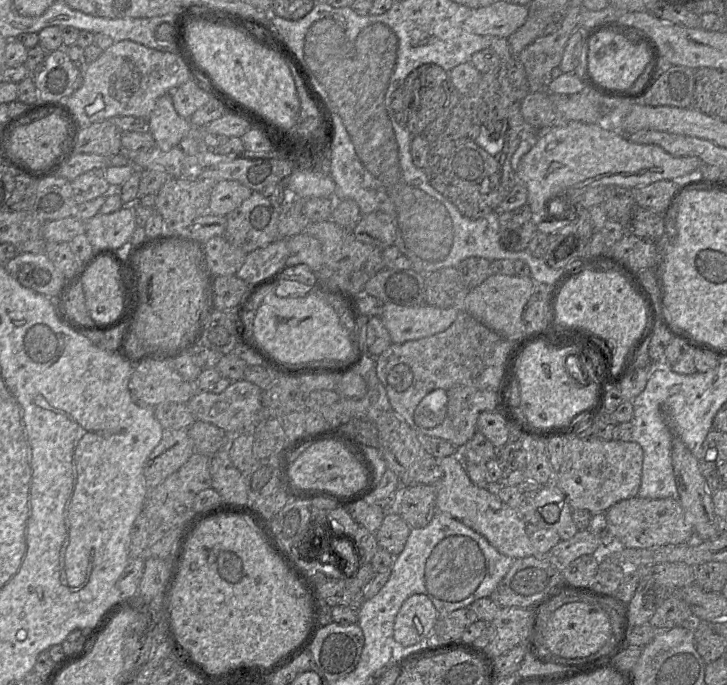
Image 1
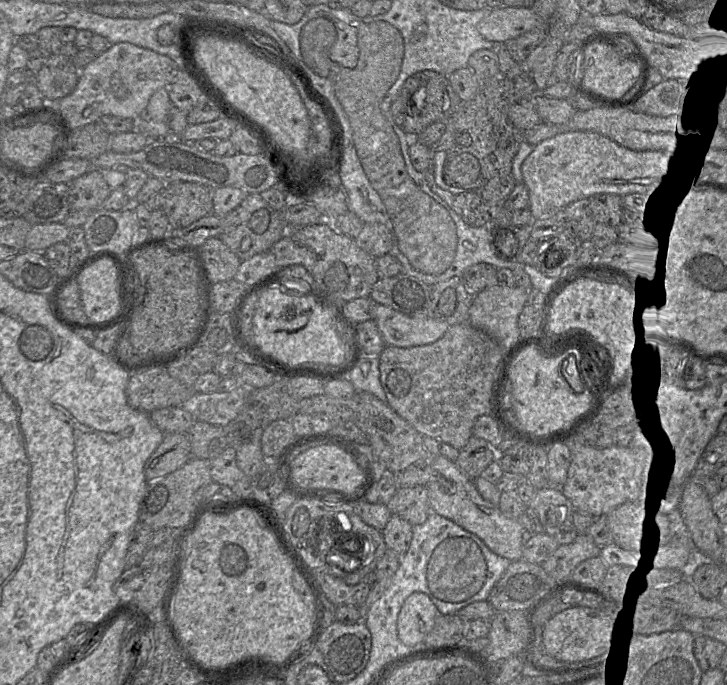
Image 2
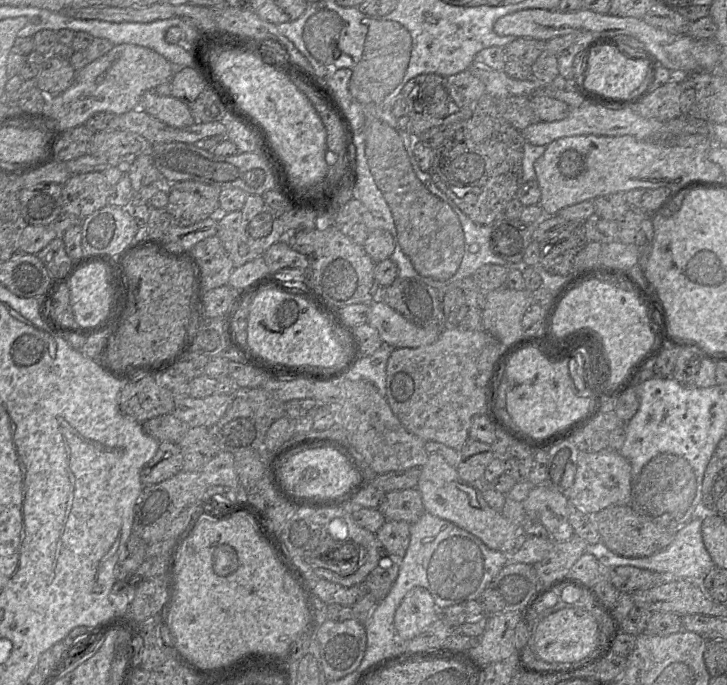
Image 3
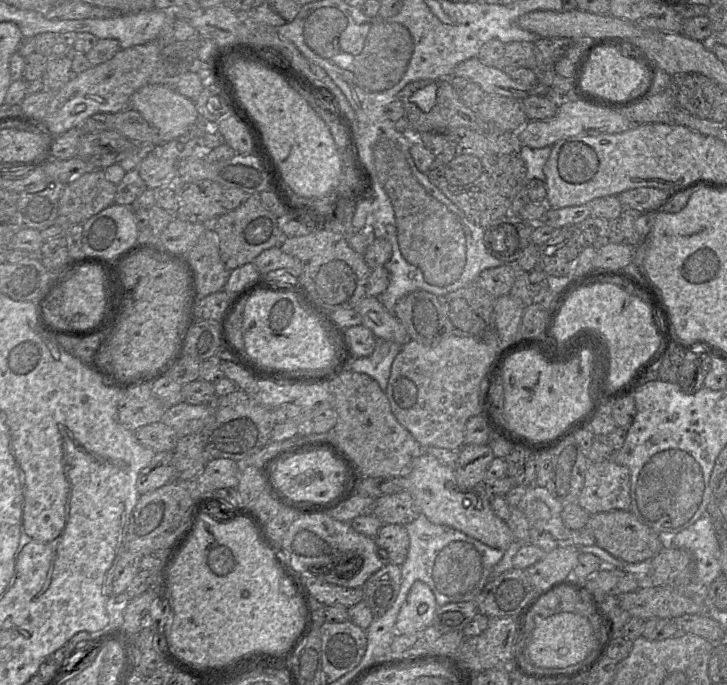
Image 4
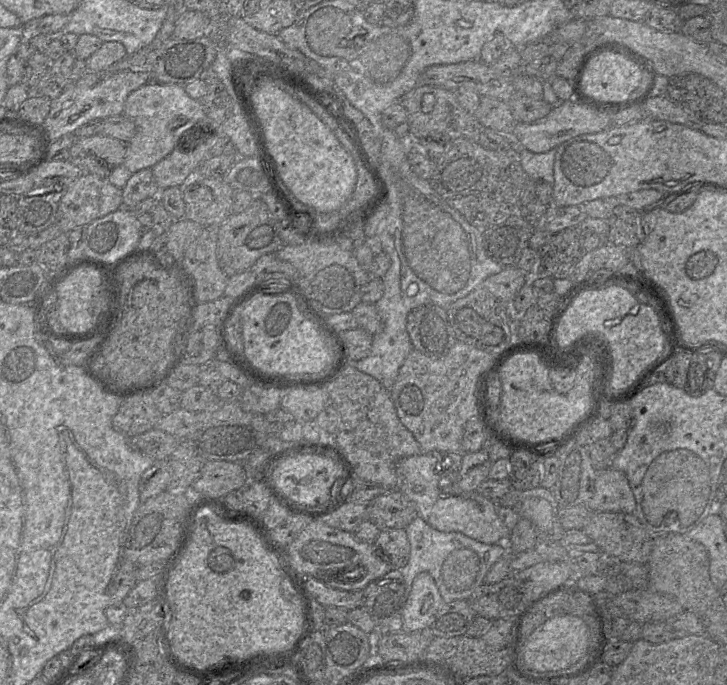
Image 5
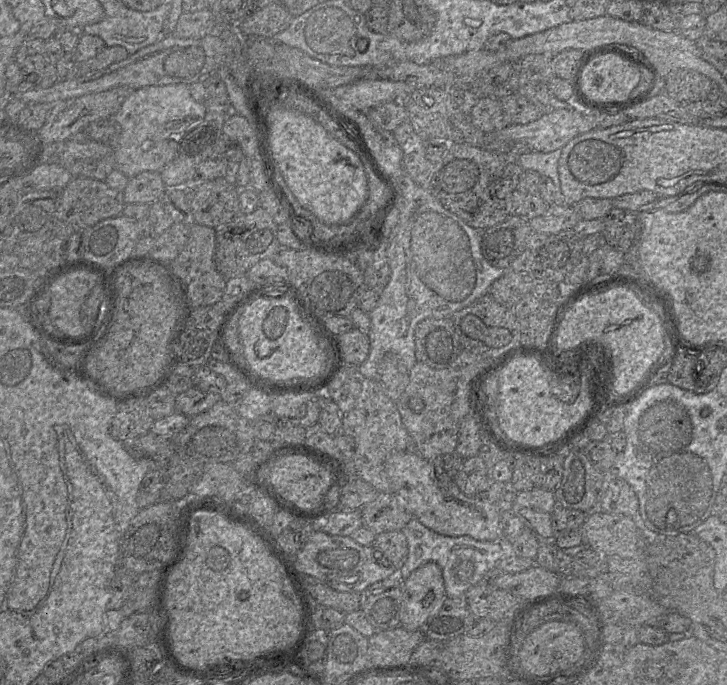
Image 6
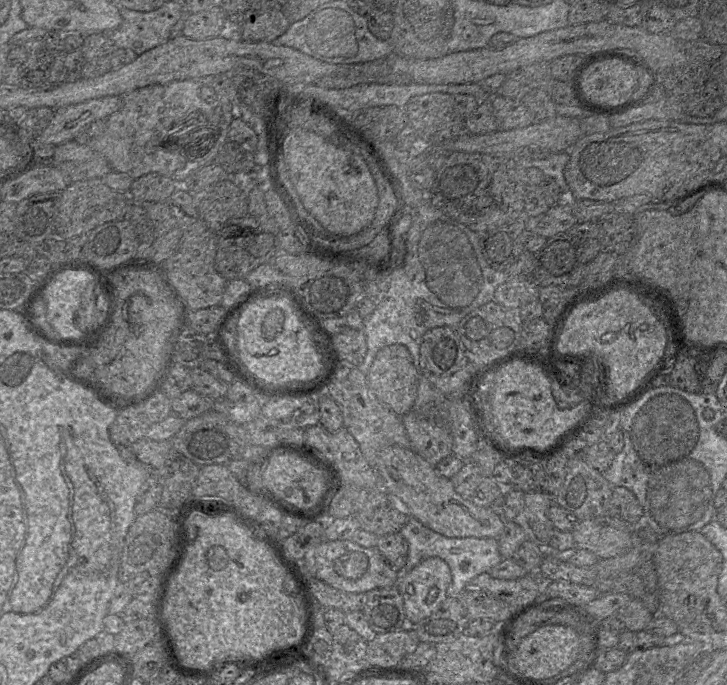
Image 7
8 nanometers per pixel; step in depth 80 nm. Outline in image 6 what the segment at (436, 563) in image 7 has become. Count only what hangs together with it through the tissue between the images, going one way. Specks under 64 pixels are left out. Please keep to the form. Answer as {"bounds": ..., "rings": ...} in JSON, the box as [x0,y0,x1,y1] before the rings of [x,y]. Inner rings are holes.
{"bounds":[400,562,446,631],"rings":[[[434,562],[421,565],[404,580],[404,600],[400,626],[408,631],[419,630],[429,617],[438,612],[446,597],[440,566]]]}

